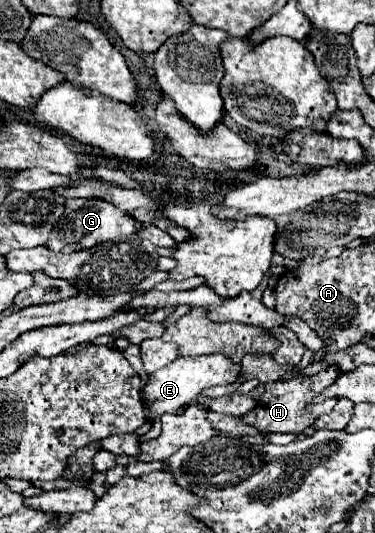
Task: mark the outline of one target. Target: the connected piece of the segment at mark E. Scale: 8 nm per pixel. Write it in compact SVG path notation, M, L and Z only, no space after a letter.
M203 355L203 357L177 357L167 367L151 373L147 377L147 383L143 387L145 397L145 417L149 423L155 423L161 419L167 411L183 411L189 403L193 403L203 389L213 385L231 385L239 377L239 365L231 363L225 355Z

